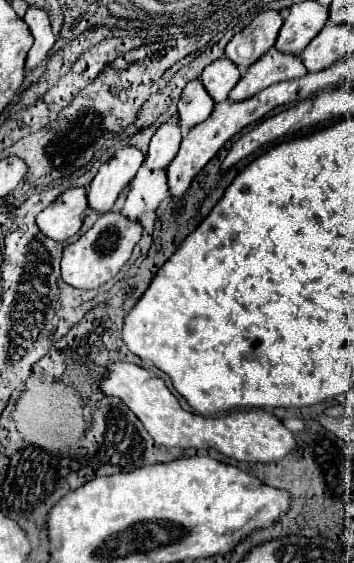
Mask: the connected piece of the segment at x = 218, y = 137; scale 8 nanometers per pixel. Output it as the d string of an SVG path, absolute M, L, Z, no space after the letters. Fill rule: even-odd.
M322 70L322 72L310 72L302 78L296 80L286 80L286 82L278 82L268 86L266 90L258 92L256 96L244 100L244 102L220 102L214 106L214 112L208 120L200 122L198 126L194 126L188 136L182 140L180 144L180 152L178 156L172 160L172 164L168 166L168 186L170 186L170 194L174 198L182 198L188 190L192 180L200 174L200 170L218 154L218 150L234 136L238 134L242 128L246 128L252 122L262 120L268 112L272 112L276 106L284 106L290 102L300 102L306 98L312 98L314 94L318 94L320 90L326 90L332 86L332 76L330 70Z

